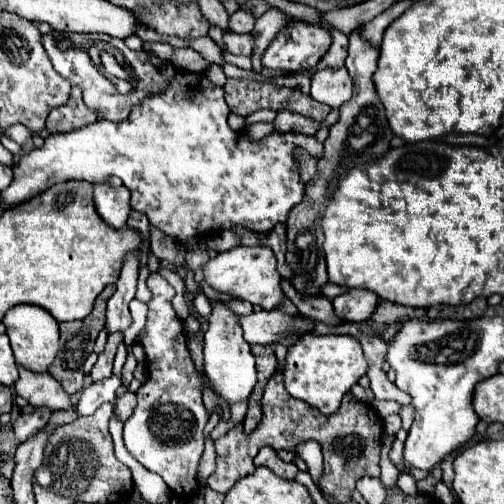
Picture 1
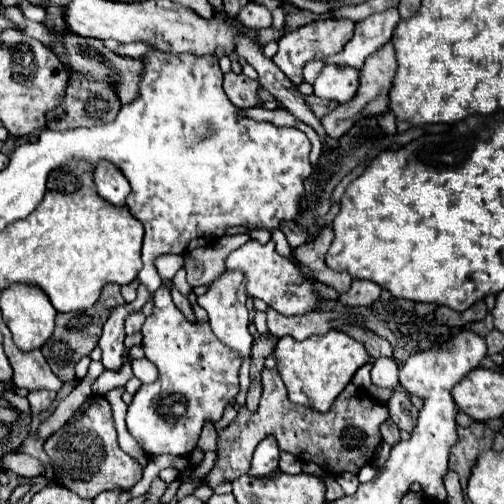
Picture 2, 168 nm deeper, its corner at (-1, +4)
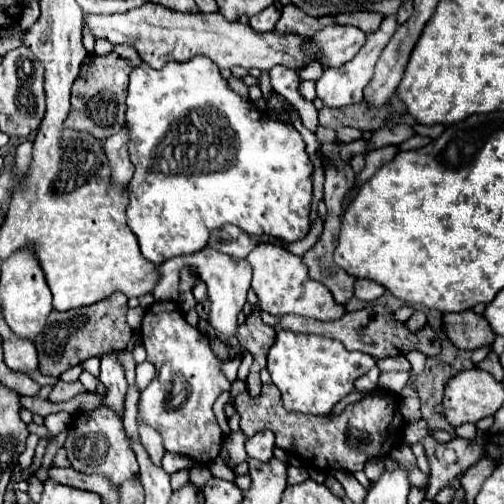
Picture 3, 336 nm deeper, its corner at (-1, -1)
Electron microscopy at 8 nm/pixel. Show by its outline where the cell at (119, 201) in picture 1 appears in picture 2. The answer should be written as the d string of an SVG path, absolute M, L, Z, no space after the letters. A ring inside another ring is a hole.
M101 160L97 164L95 184L97 184L97 194L115 206L123 206L127 194L131 192L131 186L123 176L123 172L107 160Z

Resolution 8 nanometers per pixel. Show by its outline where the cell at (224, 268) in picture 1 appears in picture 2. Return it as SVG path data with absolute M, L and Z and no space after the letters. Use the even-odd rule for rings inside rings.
M249 240L247 244L243 244L241 248L233 250L227 256L225 266L231 268L231 270L245 272L249 296L267 302L269 308L273 308L273 310L277 310L285 316L307 314L307 312L315 310L321 304L321 296L313 290L313 280L307 278L293 260L277 254L273 240L269 240L265 246Z

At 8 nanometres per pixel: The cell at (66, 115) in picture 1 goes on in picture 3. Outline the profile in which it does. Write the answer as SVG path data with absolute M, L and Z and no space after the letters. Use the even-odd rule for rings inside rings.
M115 45L113 53L99 57L87 57L81 65L81 73L71 89L71 113L65 119L67 129L87 131L97 139L107 139L119 133L125 125L125 97L129 85L129 73L141 63L141 57L129 45Z

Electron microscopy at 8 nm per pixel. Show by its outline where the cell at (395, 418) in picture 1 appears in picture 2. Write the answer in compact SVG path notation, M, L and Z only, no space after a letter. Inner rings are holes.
M388 418L380 427L380 432L384 442L391 446L401 441L400 430L397 425Z

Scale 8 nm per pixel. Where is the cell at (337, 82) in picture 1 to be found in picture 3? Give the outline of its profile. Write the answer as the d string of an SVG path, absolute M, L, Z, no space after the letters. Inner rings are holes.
M397 15L385 17L381 21L381 27L375 33L367 35L367 43L361 47L361 51L349 63L345 63L339 69L325 69L323 71L323 77L317 81L317 97L323 101L325 107L345 107L345 105L359 103L363 99L363 89L371 81L373 67L375 67L375 63L377 63L383 47L387 45L387 41L391 39L391 35L395 33L395 27L397 27Z

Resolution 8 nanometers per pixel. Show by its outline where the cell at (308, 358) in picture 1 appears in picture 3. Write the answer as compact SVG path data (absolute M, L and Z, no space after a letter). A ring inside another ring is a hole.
M279 331L275 345L267 355L267 369L281 391L283 407L287 411L311 415L327 415L345 395L353 391L355 379L367 373L373 365L373 357L361 351L349 351L339 345L339 341L319 335L297 335L291 331Z

